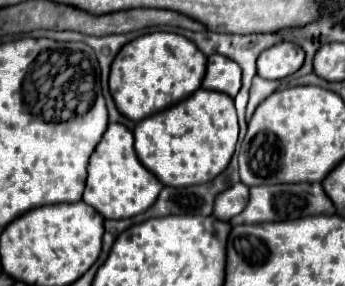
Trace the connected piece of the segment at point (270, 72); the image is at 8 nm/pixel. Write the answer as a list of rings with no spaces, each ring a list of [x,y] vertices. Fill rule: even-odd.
[[[280,42],[258,56],[258,76],[280,80],[294,74],[304,62],[304,50],[294,42]]]

